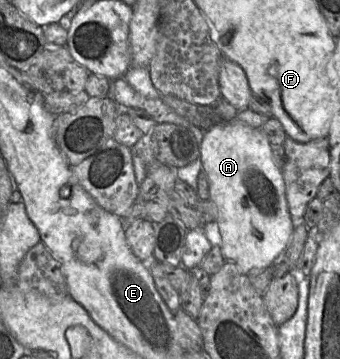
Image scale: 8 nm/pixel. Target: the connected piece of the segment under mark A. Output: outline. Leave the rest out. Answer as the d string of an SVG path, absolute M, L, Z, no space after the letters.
M233 120L226 123L219 123L205 131L200 147L200 160L202 170L206 173L209 184L209 199L214 203L217 209L217 218L215 220L215 231L217 232L219 239L219 246L226 262L235 263L239 269L246 273L256 273L264 268L270 267L274 260L286 249L292 232L293 222L289 213L287 198L285 194L285 183L281 169L278 168L273 160L272 145L268 141L265 133L260 128L253 128L248 124Z

